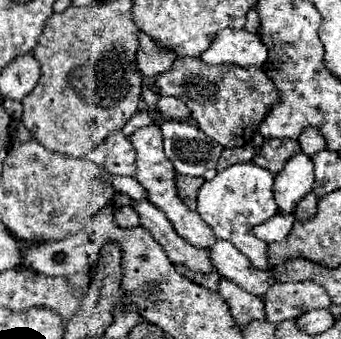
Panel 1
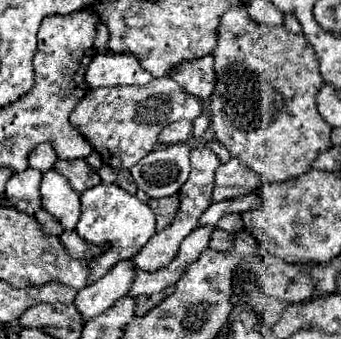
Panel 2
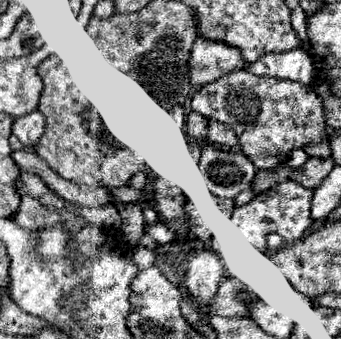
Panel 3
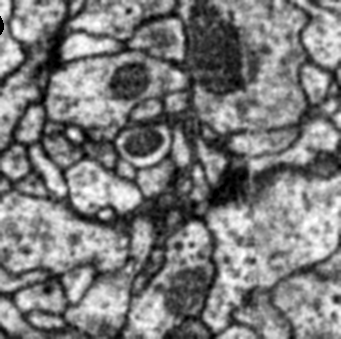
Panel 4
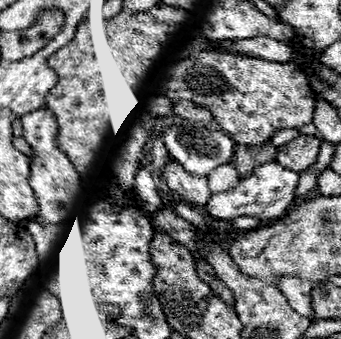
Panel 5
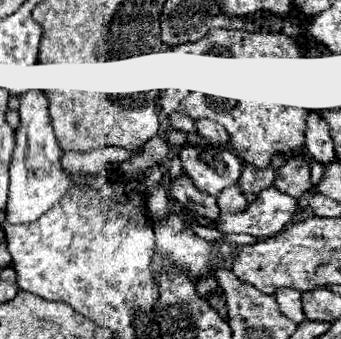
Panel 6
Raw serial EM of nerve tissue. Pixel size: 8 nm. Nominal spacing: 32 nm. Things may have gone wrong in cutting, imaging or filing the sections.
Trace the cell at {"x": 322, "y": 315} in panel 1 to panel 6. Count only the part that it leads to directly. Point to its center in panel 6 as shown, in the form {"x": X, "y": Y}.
{"x": 307, "y": 332}

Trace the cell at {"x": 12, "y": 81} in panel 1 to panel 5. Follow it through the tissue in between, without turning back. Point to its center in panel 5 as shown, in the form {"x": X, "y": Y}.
{"x": 61, "y": 196}

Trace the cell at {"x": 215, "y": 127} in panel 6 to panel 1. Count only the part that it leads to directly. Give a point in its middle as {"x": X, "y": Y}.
{"x": 171, "y": 107}

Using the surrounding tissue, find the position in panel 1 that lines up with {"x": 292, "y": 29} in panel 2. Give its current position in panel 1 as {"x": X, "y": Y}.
{"x": 64, "y": 4}

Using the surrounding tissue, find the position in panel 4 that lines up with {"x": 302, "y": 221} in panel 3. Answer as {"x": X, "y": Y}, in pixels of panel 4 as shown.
{"x": 75, "y": 199}

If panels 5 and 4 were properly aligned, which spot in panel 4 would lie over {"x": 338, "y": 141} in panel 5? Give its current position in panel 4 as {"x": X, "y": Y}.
{"x": 25, "y": 140}

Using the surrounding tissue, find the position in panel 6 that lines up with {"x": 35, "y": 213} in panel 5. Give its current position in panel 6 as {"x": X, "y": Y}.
{"x": 7, "y": 210}

